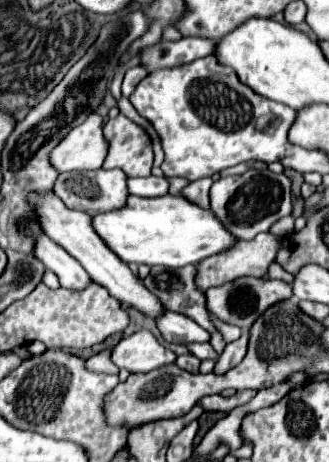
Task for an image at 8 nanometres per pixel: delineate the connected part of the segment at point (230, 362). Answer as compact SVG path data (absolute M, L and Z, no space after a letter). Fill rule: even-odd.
M244 331L244 333L240 335L240 339L228 343L226 349L224 349L224 353L218 357L218 363L216 363L216 367L214 367L214 373L222 375L222 373L226 373L228 369L236 367L236 365L244 359L244 355L246 355L248 339L250 339L250 333Z

